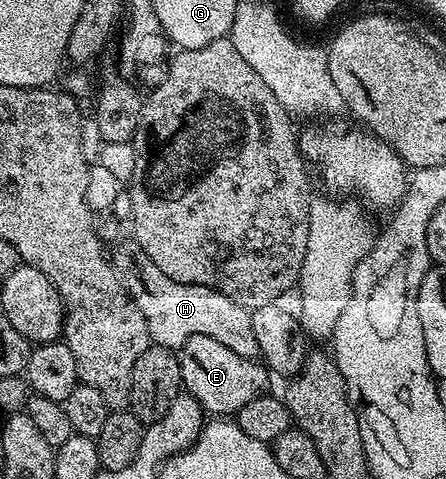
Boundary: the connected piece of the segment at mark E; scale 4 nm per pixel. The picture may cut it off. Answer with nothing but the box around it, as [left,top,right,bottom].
[178,336,269,418]

